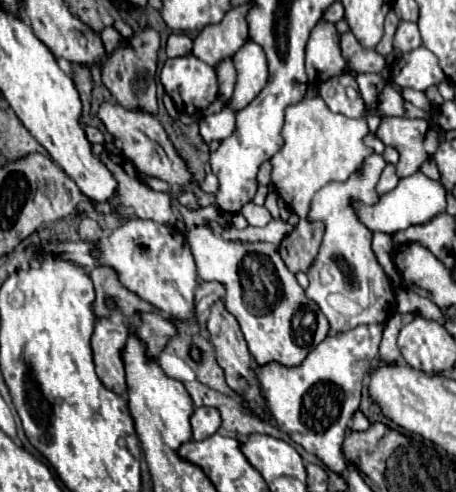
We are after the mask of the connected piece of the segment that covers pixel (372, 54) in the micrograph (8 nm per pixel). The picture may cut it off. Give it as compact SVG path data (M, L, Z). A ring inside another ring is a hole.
M348 31L340 39L342 55L348 63L348 67L354 73L378 73L386 67L386 59L378 55L374 49L366 49L358 43L358 39Z

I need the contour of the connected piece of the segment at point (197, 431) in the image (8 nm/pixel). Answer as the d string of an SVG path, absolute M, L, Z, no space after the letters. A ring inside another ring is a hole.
M200 407L200 409L194 409L190 423L192 423L192 439L200 441L218 431L220 413L214 407Z

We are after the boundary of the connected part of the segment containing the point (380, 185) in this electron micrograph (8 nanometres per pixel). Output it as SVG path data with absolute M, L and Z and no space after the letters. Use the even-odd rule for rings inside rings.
M388 163L382 172L382 175L376 185L378 195L383 195L391 191L398 185L399 179L396 175L395 165Z

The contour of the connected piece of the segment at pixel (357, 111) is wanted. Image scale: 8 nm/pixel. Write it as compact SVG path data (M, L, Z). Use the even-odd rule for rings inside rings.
M332 77L320 85L318 93L332 113L342 113L348 117L364 117L368 113L352 79Z

